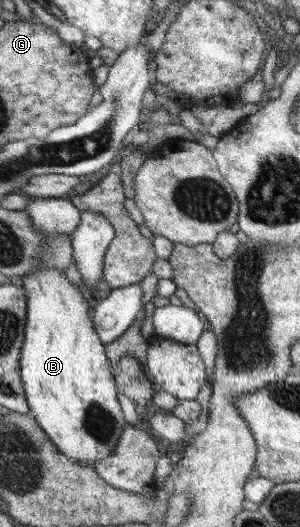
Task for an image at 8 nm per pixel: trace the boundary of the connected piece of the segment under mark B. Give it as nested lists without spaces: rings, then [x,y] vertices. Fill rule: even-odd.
[[[41,266],[31,274],[16,279],[16,283],[24,289],[24,295],[27,296],[27,319],[18,375],[29,415],[66,457],[92,468],[95,462],[105,458],[112,451],[126,422],[123,422],[115,398],[114,376],[109,372],[109,362],[105,358],[103,344],[96,330],[93,330],[89,318],[89,306],[85,304],[77,286],[73,286],[63,272],[53,268]]]

